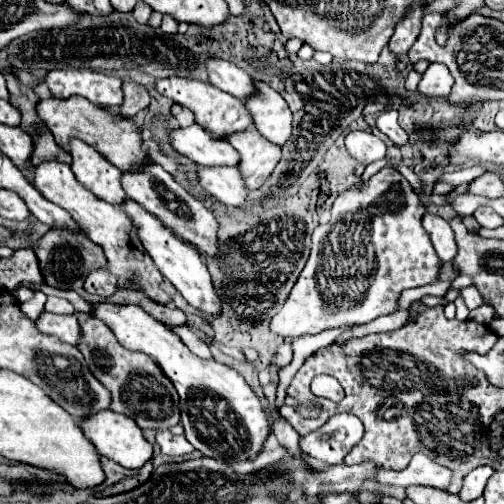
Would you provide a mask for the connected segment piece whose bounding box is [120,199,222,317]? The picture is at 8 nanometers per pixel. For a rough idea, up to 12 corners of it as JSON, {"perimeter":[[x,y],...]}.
{"perimeter":[[128,199],[122,211],[160,273],[196,309],[220,315],[202,257]]}

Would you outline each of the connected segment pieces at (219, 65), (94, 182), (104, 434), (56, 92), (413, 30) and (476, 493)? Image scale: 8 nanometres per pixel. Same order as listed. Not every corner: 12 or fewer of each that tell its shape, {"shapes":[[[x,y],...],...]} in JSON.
{"shapes":[[[210,59],[210,83],[242,101],[256,93],[254,81],[236,65]],[[80,139],[72,173],[96,197],[120,205],[122,171]],[[100,411],[82,429],[100,455],[126,469],[152,459],[128,415]],[[92,69],[44,77],[54,99],[84,95],[102,107],[124,101],[120,79]],[[416,5],[396,25],[390,51],[404,55],[416,41],[422,5]],[[476,467],[464,477],[460,499],[474,501],[484,493],[492,467]]]}

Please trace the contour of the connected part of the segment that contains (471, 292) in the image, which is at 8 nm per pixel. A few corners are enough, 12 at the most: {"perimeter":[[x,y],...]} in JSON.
{"perimeter":[[474,287],[462,289],[468,309],[484,305],[484,297]]}

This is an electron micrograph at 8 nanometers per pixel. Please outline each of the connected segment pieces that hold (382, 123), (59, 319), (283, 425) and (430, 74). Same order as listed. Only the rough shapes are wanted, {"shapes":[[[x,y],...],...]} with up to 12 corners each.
{"shapes":[[[386,111],[376,119],[376,129],[394,145],[408,141],[398,125],[396,111]],[[44,311],[36,321],[42,333],[74,345],[80,339],[76,315]],[[278,413],[272,431],[280,445],[294,453],[294,457],[308,459],[300,447],[300,435]],[[432,63],[418,89],[426,97],[448,97],[454,79],[448,67]]]}

